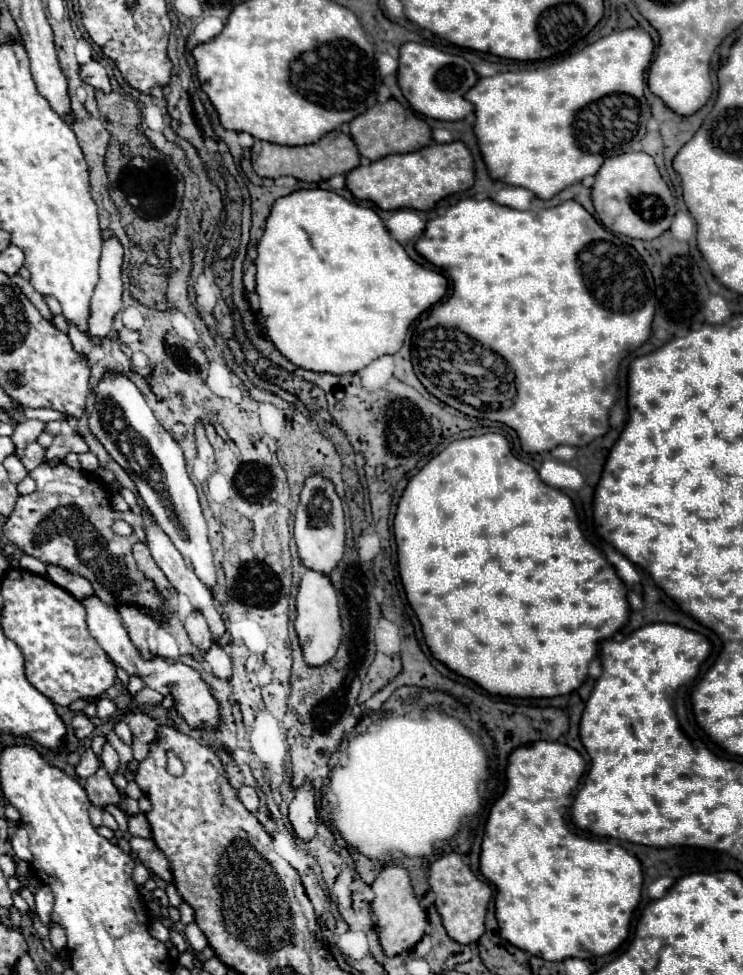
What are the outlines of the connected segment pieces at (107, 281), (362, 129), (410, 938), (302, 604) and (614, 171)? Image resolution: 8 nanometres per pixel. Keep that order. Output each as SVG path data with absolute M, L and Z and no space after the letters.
M107 236L103 240L103 254L99 264L99 284L91 298L91 336L103 340L113 324L115 314L121 310L123 302L123 244L117 236Z
M387 100L383 104L375 104L375 108L369 108L363 116L357 116L349 126L351 126L351 136L359 148L359 154L367 160L379 160L389 154L415 152L433 142L431 128L427 126L427 122L417 118L413 114L413 110L407 110L397 100Z
M389 864L381 870L381 874L377 876L377 880L371 884L373 892L375 892L375 900L371 902L373 914L377 916L377 924L381 926L381 946L385 950L387 956L397 956L403 954L403 950L413 950L415 944L423 938L425 934L425 926L427 926L427 914L421 908L413 886L411 886L411 878L409 872L403 866L395 866Z
M305 568L305 574L301 578L299 594L297 594L297 620L295 630L299 634L299 642L303 646L303 654L309 666L319 666L331 660L339 648L341 642L341 616L339 616L339 600L335 586L331 578L323 572Z
M625 152L607 158L595 176L591 196L599 220L605 224L605 228L629 238L653 240L669 230L675 216L675 198L661 178L655 160L645 152Z

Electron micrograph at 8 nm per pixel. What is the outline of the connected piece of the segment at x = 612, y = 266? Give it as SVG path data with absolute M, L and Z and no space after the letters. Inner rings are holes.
M465 198L465 200L461 200L459 204L451 205L443 216L435 216L433 220L429 220L427 222L427 228L425 228L425 232L423 232L423 236L417 240L417 244L415 244L415 250L421 254L421 256L425 256L432 265L437 267L438 269L443 270L443 274L445 276L449 276L451 280L453 280L453 294L449 296L449 300L443 300L443 302L439 302L437 306L433 306L433 310L425 316L425 318L421 318L421 322L419 322L419 328L415 330L415 336L417 338L413 338L413 350L411 350L411 356L413 356L413 368L415 368L415 374L417 374L417 378L421 380L421 384L433 394L433 396L437 396L441 402L445 402L445 404L449 404L449 406L453 406L453 408L457 408L457 410L461 410L461 412L465 412L465 414L469 414L469 416L479 416L479 418L489 418L489 420L499 420L499 422L503 422L503 424L507 424L507 426L511 426L517 434L519 434L519 438L521 438L521 448L525 450L525 452L529 452L529 454L537 454L537 452L549 452L549 450L553 450L553 448L557 448L557 446L561 446L561 444L569 444L569 446L585 446L585 444L589 444L589 442L593 442L595 438L599 438L599 436L603 436L603 434L607 434L607 430L609 430L609 410L611 410L611 406L613 406L613 402L615 402L615 392L617 392L617 384L615 383L615 368L617 368L617 362L623 358L623 354L629 350L629 346L627 344L635 344L635 346L641 346L643 342L647 342L649 340L649 336L651 336L651 322L653 322L653 314L655 314L655 290L653 290L653 276L651 276L651 272L649 272L649 268L647 268L647 264L645 264L645 260L637 254L637 250L633 248L633 246L629 246L629 244L625 244L625 242L621 242L615 234L611 234L609 230L605 230L581 204L577 204L575 200L567 200L567 202L563 202L563 204L559 204L559 206L555 206L555 208L543 208L543 210L515 210L515 208L509 208L509 206L501 206L501 204L497 204L497 202L493 202L491 198L485 198L485 200L475 200L475 198ZM437 336L441 336L441 344L443 346L447 346L449 348L449 352L453 350L457 350L457 360L463 356L463 358L467 358L469 362L471 362L471 366L475 366L475 364L479 364L479 366L483 366L485 368L485 376L487 374L495 374L495 384L501 384L503 386L503 394L499 396L499 392L495 394L495 388L479 388L479 384L475 384L475 376L467 376L467 370L465 370L465 374L463 372L447 372L447 354L435 354L435 348L437 348ZM491 398L495 398L495 404L487 404L487 400L491 400ZM471 400L483 400L483 404L487 404L487 406L473 406L471 404Z

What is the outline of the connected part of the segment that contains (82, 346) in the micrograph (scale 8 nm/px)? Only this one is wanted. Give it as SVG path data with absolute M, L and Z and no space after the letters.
M71 328L71 330L69 330L69 338L71 338L73 348L75 348L77 352L85 352L85 354L87 354L93 346L97 346L95 340L91 340L91 336L83 336L83 332L79 332L77 328Z

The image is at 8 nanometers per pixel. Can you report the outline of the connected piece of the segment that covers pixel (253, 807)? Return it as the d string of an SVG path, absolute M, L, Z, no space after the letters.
M243 786L243 788L239 790L239 798L243 800L245 808L247 808L247 810L251 810L253 814L259 810L259 796L257 796L257 792L255 792L253 788Z

